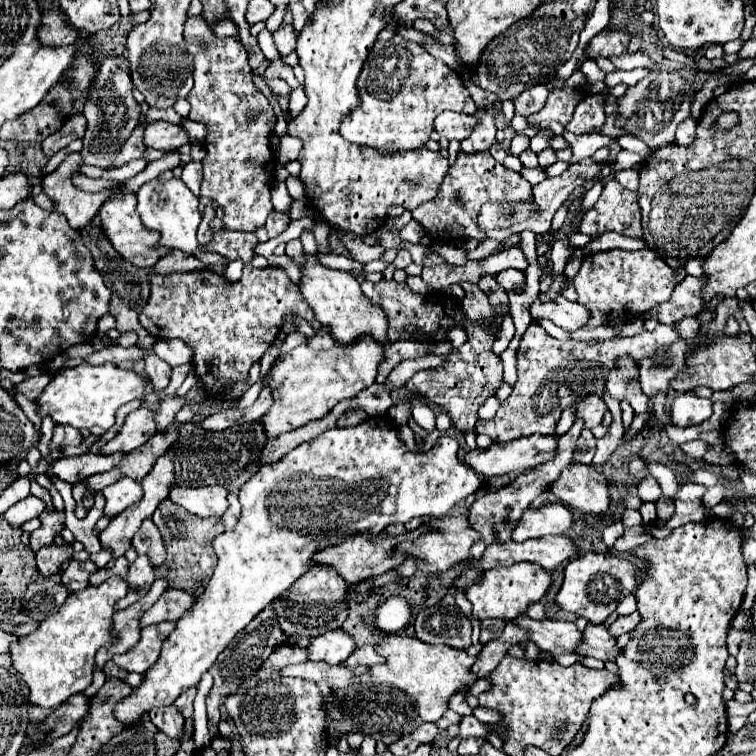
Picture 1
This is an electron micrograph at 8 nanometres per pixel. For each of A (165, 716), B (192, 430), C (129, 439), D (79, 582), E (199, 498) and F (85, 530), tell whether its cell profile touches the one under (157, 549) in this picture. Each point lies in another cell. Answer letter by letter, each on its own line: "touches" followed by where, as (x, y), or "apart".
A: apart
B: touches (138, 528)
C: apart
D: apart
E: apart
F: apart

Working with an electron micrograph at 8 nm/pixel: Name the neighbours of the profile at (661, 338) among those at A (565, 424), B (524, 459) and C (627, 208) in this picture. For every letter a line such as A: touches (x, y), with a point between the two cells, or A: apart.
A: touches (562, 412)
B: touches (524, 436)
C: apart

